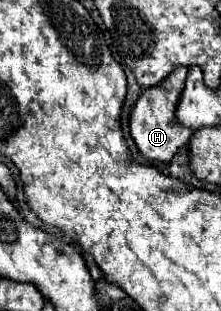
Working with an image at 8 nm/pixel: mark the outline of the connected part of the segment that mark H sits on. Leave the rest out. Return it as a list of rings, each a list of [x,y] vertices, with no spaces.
[[[175,67],[161,83],[153,85],[153,87],[143,87],[139,99],[135,101],[135,105],[129,111],[129,131],[131,137],[137,145],[137,149],[141,151],[141,155],[149,161],[165,161],[169,163],[173,159],[173,155],[177,153],[177,149],[187,147],[189,137],[193,135],[191,129],[177,125],[175,119],[171,119],[175,103],[179,101],[179,95],[183,91],[183,83],[185,83],[185,75],[187,75],[187,67]]]

